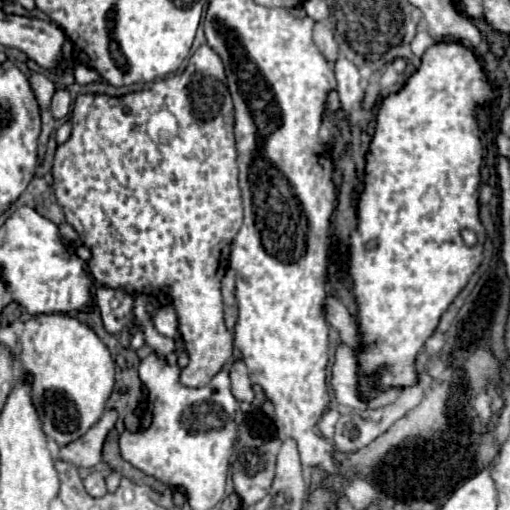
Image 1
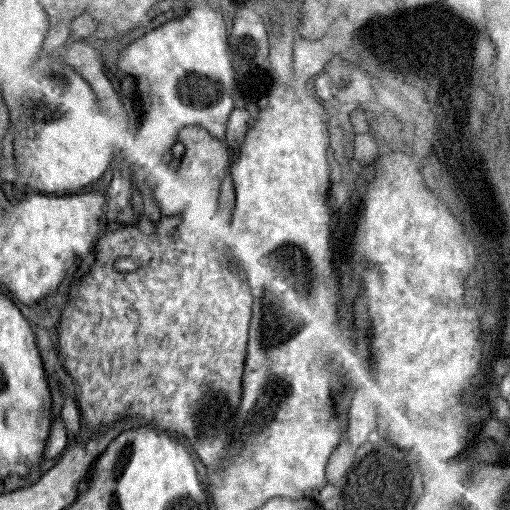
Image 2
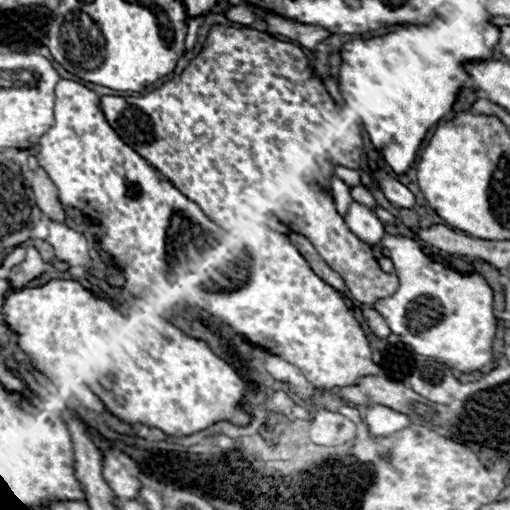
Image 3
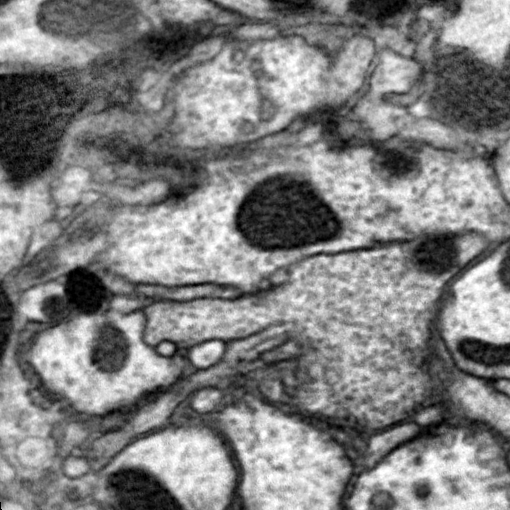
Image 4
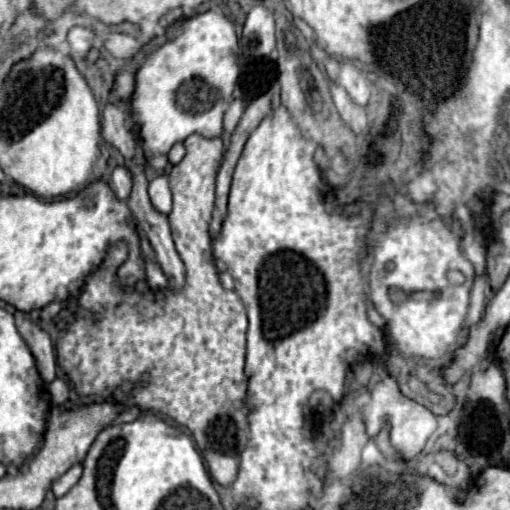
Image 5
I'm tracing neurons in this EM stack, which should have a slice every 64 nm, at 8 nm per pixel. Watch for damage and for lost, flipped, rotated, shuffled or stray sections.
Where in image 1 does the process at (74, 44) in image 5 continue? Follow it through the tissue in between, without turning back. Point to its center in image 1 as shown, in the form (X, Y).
(95, 482)

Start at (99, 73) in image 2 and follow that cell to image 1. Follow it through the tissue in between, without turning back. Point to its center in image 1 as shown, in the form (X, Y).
(87, 450)

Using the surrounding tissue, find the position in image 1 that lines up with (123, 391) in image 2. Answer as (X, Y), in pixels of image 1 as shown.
(117, 123)

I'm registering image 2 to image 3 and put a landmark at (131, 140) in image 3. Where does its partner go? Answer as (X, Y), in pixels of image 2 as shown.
(233, 417)

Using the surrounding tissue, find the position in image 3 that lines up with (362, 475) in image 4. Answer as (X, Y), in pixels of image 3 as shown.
(345, 32)

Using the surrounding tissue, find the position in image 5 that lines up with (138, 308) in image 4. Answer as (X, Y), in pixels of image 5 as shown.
(224, 133)

